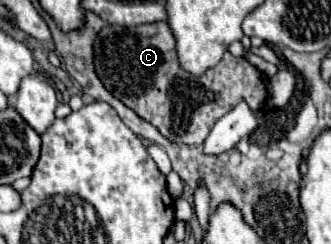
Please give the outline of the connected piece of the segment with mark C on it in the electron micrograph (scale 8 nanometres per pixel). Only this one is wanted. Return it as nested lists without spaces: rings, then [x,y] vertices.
[[[165,21],[145,23],[137,27],[107,25],[93,41],[95,47],[95,73],[105,89],[133,109],[141,119],[149,121],[169,141],[199,147],[209,135],[217,119],[229,113],[241,99],[243,89],[259,87],[261,71],[245,57],[233,57],[229,51],[223,55],[215,69],[201,77],[189,75],[179,67],[175,39]]]

